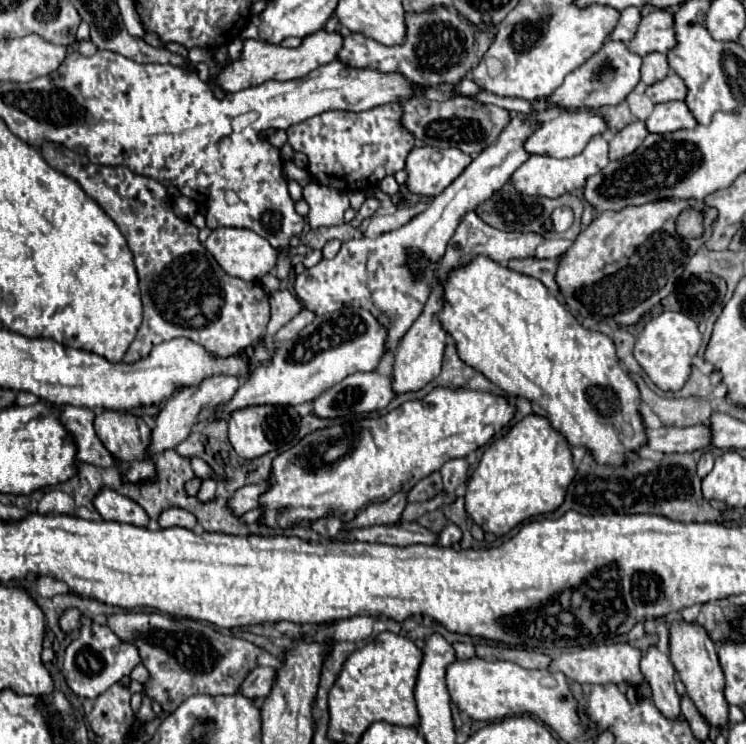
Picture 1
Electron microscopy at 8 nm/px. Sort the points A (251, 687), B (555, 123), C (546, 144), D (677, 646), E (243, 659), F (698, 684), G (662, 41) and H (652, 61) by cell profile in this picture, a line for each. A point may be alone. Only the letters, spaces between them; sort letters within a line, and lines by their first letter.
A
B C
D F
E
G
H

